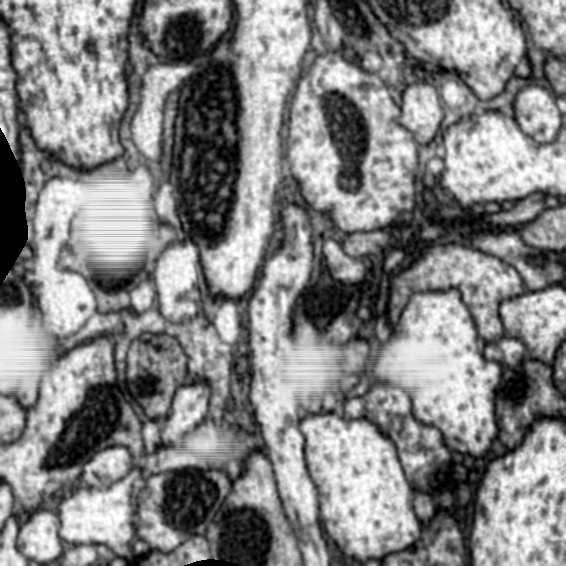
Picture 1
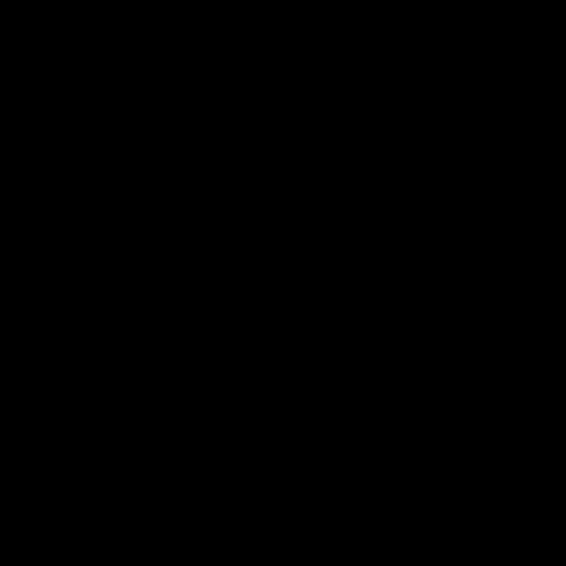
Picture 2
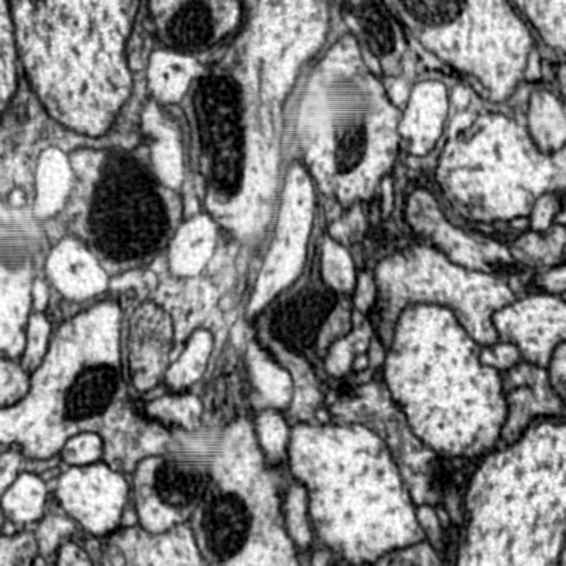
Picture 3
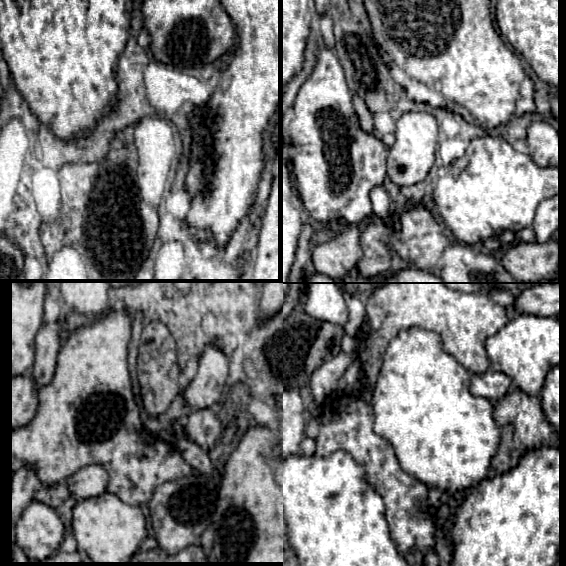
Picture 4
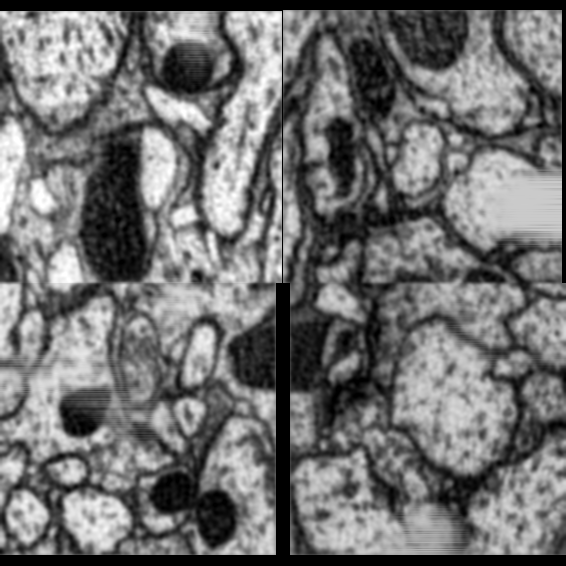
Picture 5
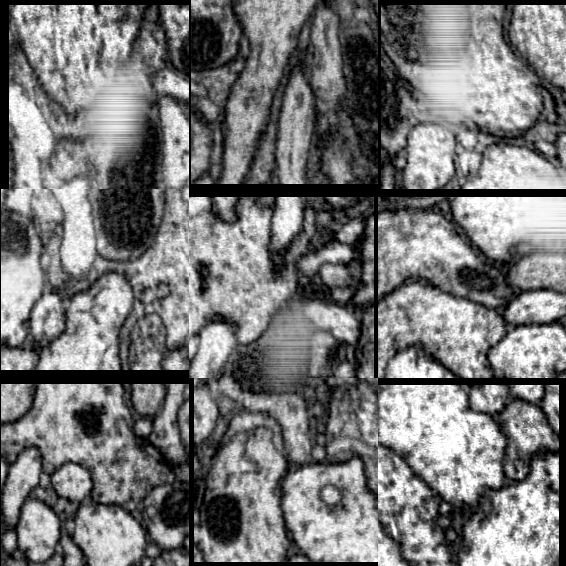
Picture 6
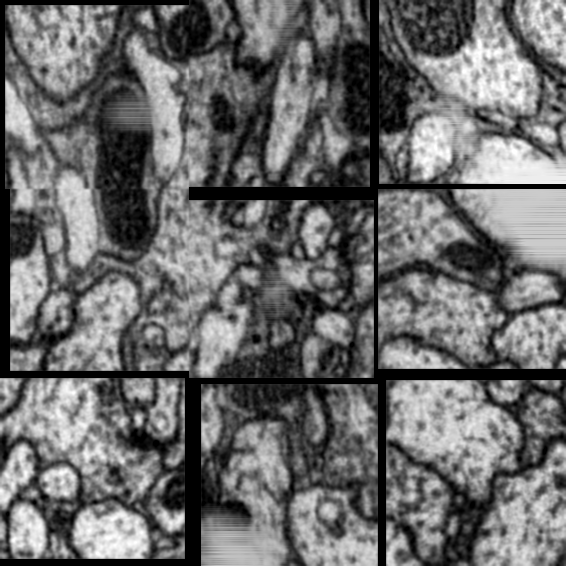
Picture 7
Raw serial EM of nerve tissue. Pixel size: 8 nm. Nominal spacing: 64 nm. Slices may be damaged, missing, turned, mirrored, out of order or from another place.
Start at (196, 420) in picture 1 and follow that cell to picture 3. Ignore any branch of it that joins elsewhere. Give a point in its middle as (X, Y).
(180, 377)

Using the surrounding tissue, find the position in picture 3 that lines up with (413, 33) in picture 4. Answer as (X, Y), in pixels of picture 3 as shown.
(428, 3)

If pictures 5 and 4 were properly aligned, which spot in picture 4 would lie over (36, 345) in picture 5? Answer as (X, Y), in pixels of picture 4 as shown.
(57, 349)

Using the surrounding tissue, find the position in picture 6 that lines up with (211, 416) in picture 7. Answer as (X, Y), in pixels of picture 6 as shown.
(202, 402)

